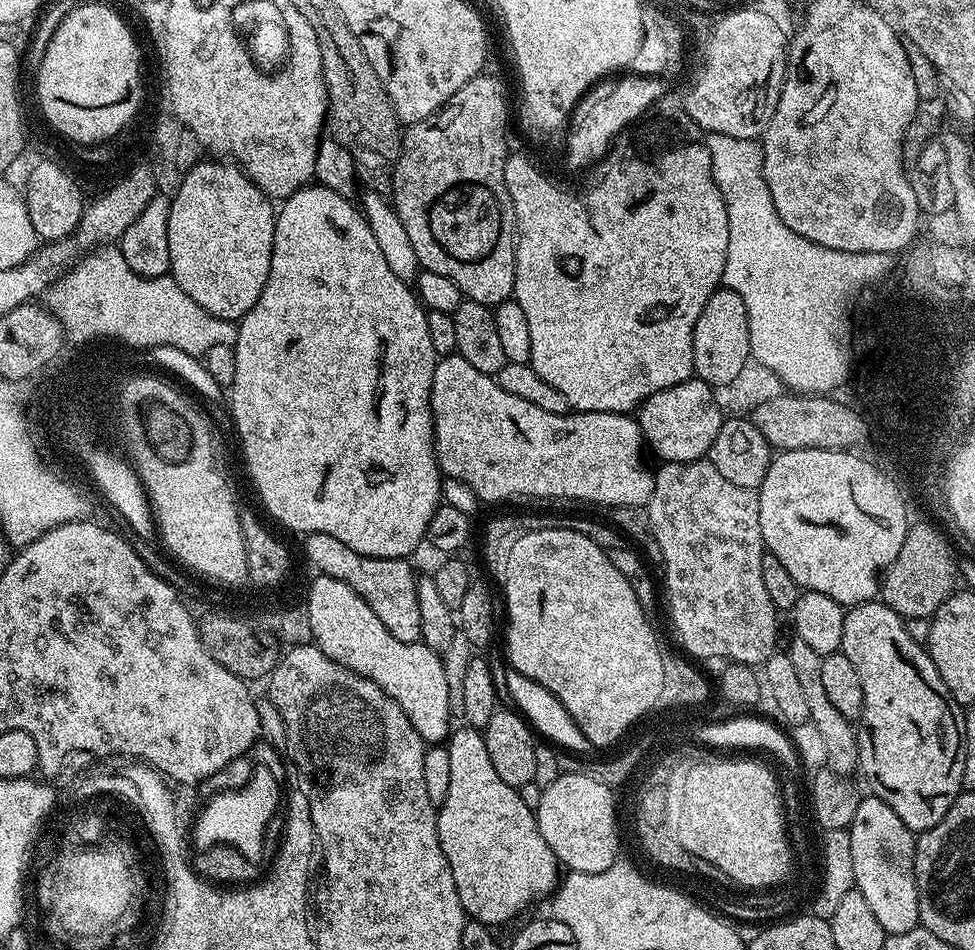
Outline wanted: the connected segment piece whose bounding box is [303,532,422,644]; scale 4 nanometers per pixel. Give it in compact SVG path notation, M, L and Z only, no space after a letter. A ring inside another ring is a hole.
M307 533L303 537L304 552L308 560L317 569L317 573L333 576L346 582L357 594L378 614L382 626L398 638L398 642L417 643L422 630L422 618L418 615L418 590L416 589L417 573L412 573L407 559L391 560L390 558L374 558L359 556L350 546L338 542L338 538L330 538L330 534Z

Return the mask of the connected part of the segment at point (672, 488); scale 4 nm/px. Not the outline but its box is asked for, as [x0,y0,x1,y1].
[646,458,778,665]

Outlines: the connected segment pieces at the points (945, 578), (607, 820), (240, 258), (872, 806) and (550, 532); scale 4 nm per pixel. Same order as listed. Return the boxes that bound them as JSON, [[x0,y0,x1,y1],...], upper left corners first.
[[878,523,958,620],[534,772,622,872],[170,158,277,322],[846,794,920,934],[502,526,664,748]]

